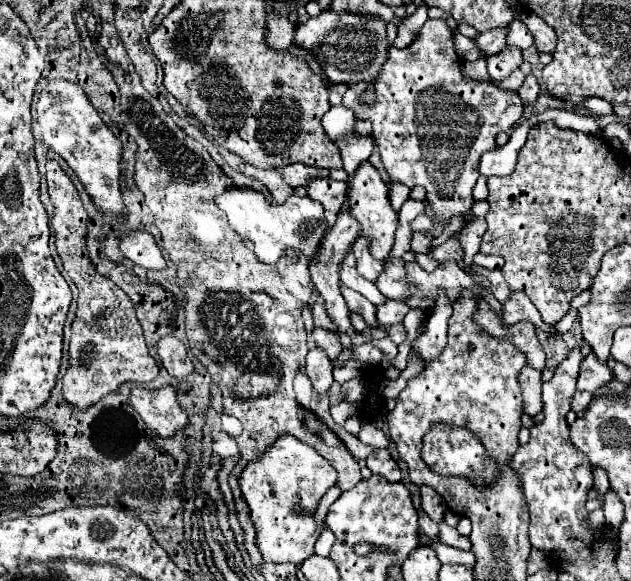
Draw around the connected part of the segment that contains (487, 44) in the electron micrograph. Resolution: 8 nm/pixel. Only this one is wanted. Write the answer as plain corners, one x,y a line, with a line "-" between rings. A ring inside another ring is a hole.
509,26
495,28
495,32
483,32
483,34
479,34
475,38
477,46
485,52
485,56
497,54
497,52
501,52
507,46
507,28

